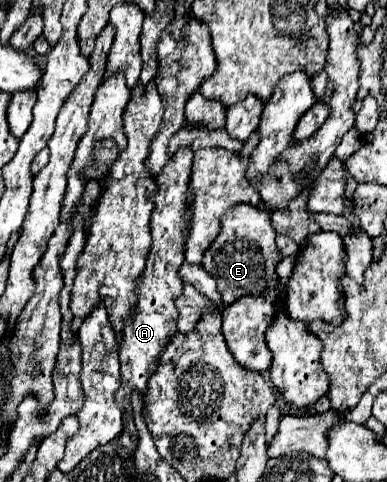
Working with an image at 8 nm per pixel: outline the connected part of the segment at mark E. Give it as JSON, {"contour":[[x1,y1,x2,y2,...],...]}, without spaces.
{"contour":[[238,204,228,210,222,220,222,230,214,244,206,250,202,266,216,278,218,292,224,306,242,296,262,294,274,278,276,264,280,262,280,248,276,246,276,232,270,220,270,212,260,206]]}

